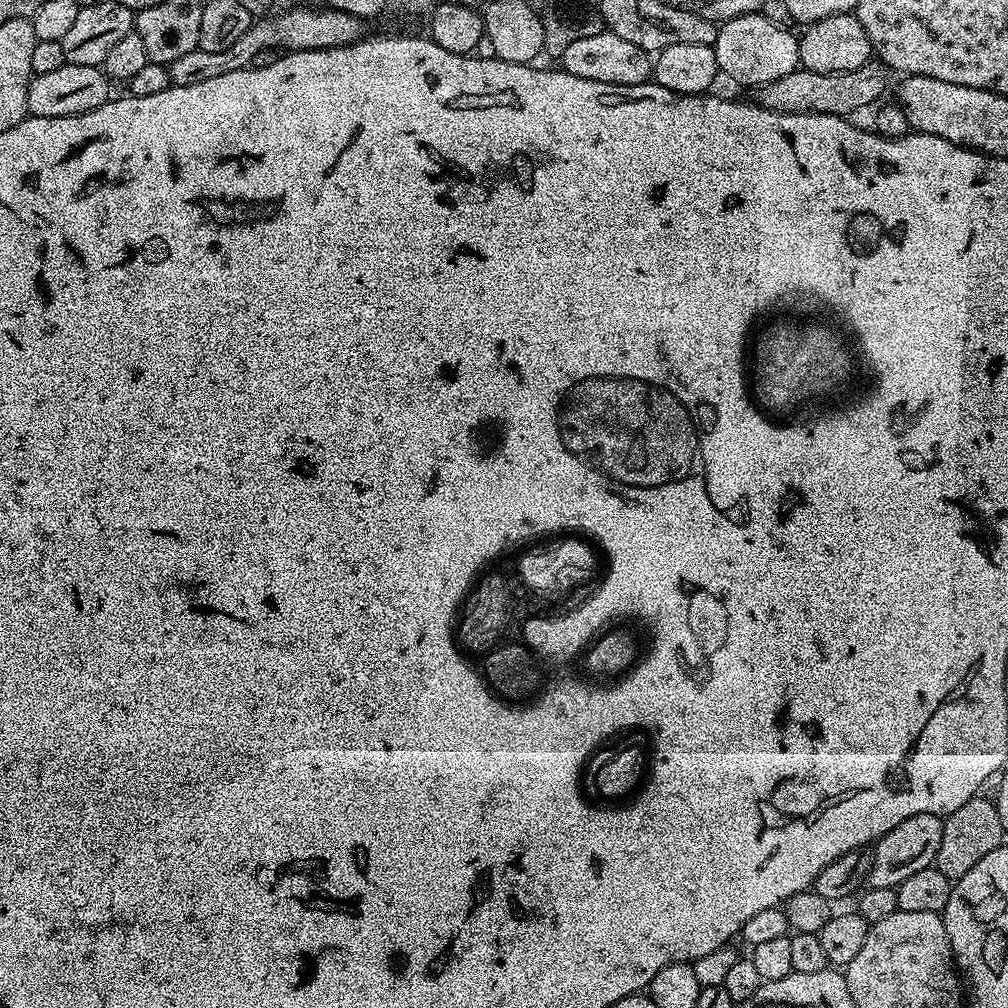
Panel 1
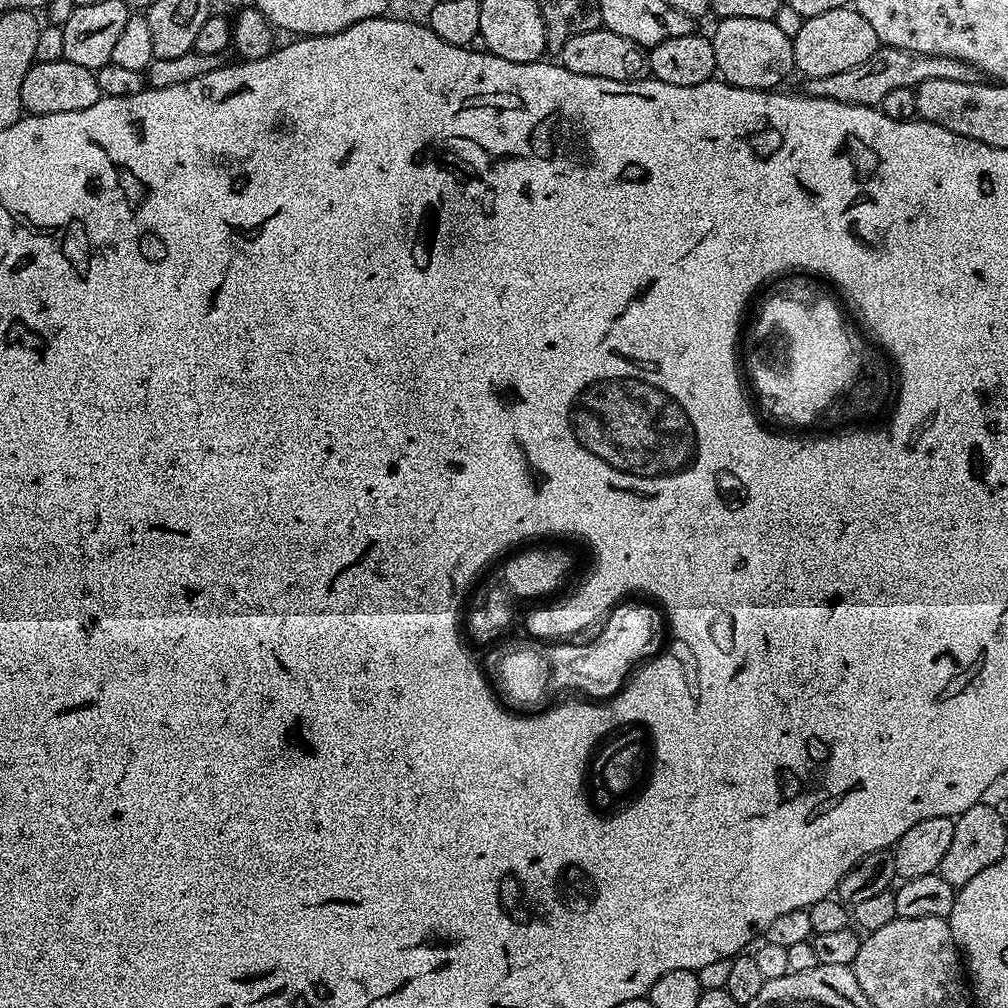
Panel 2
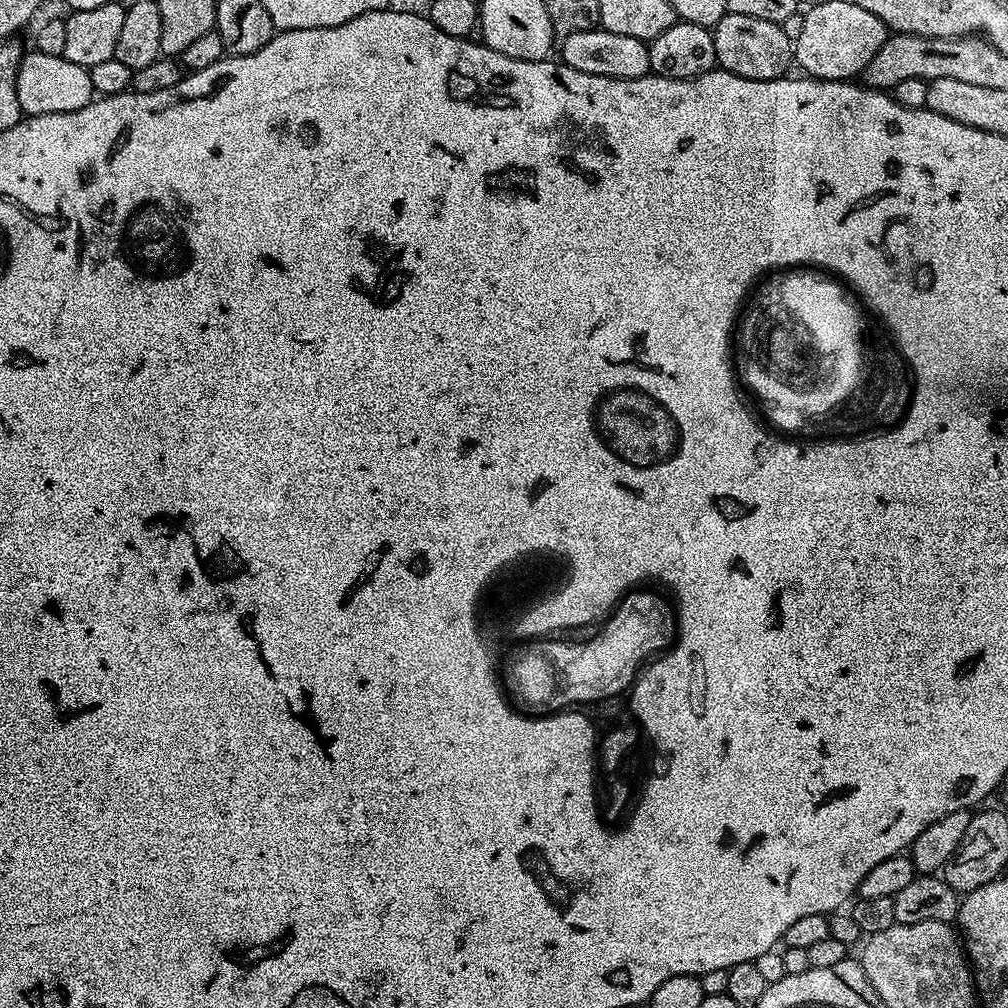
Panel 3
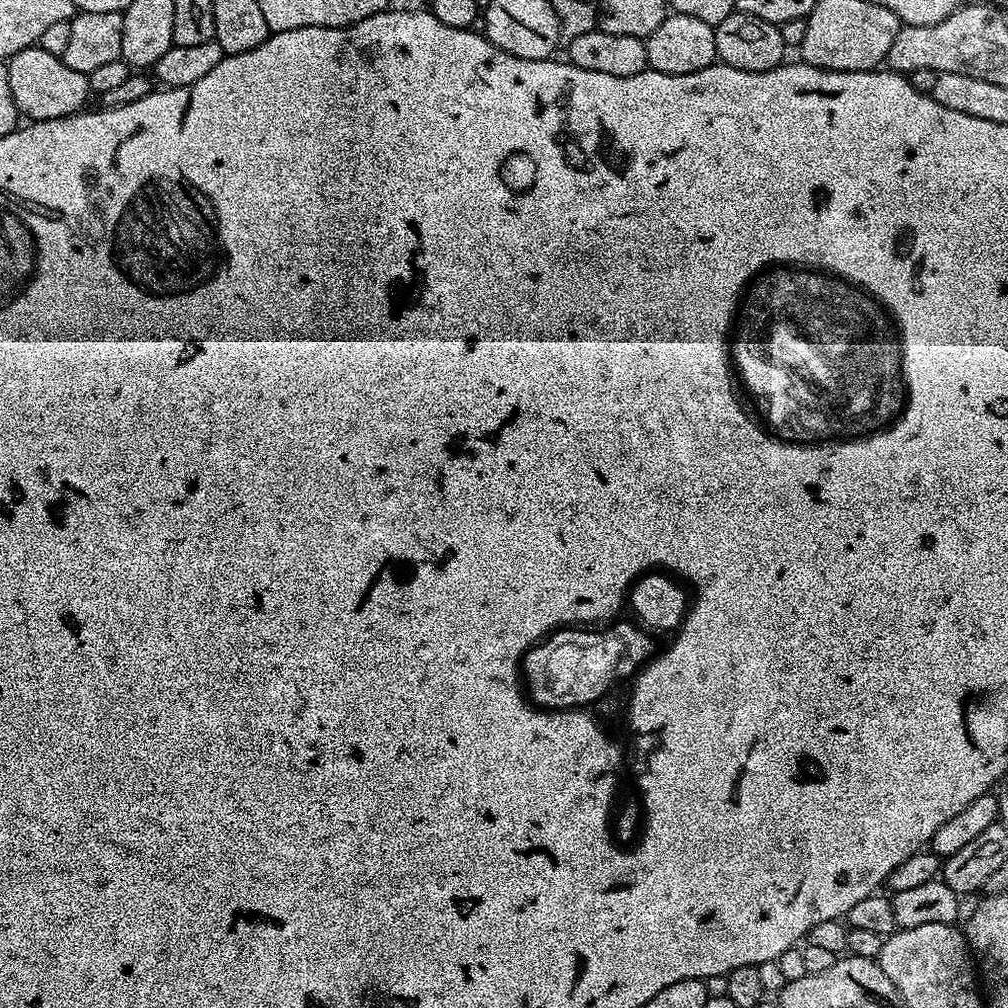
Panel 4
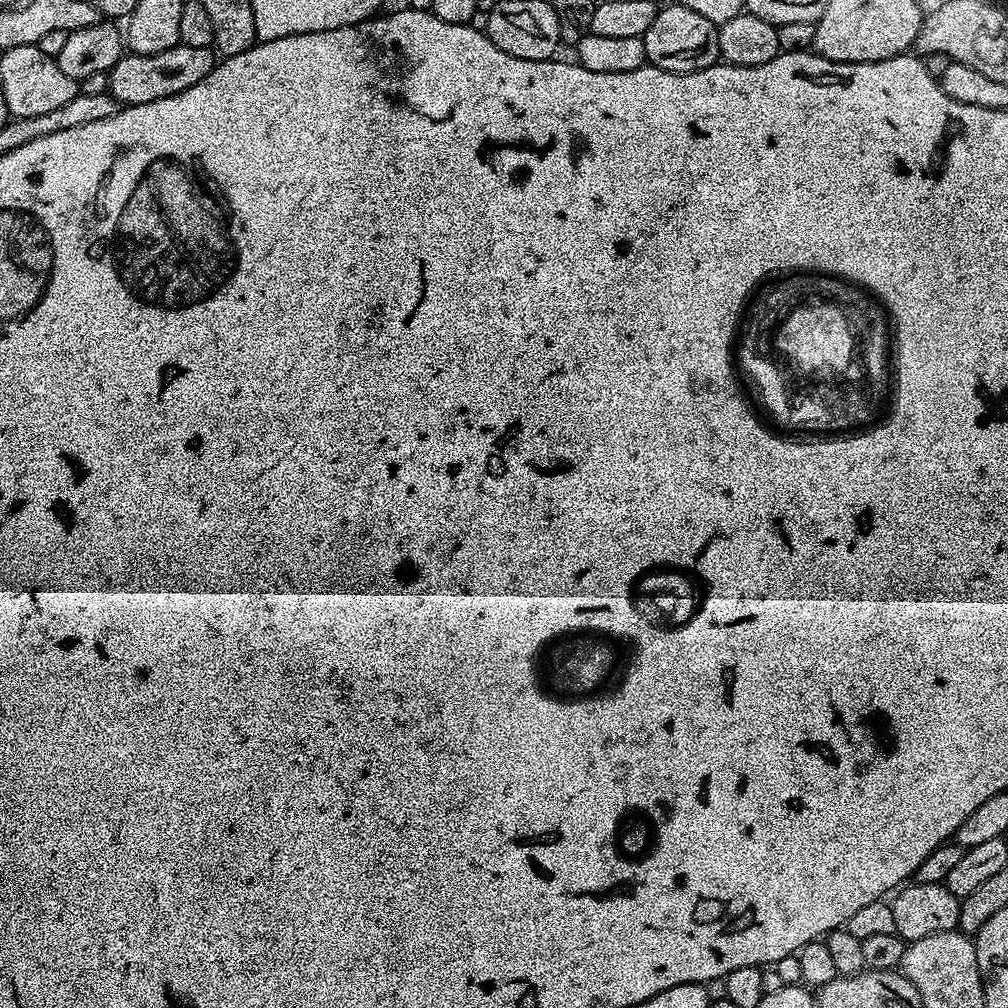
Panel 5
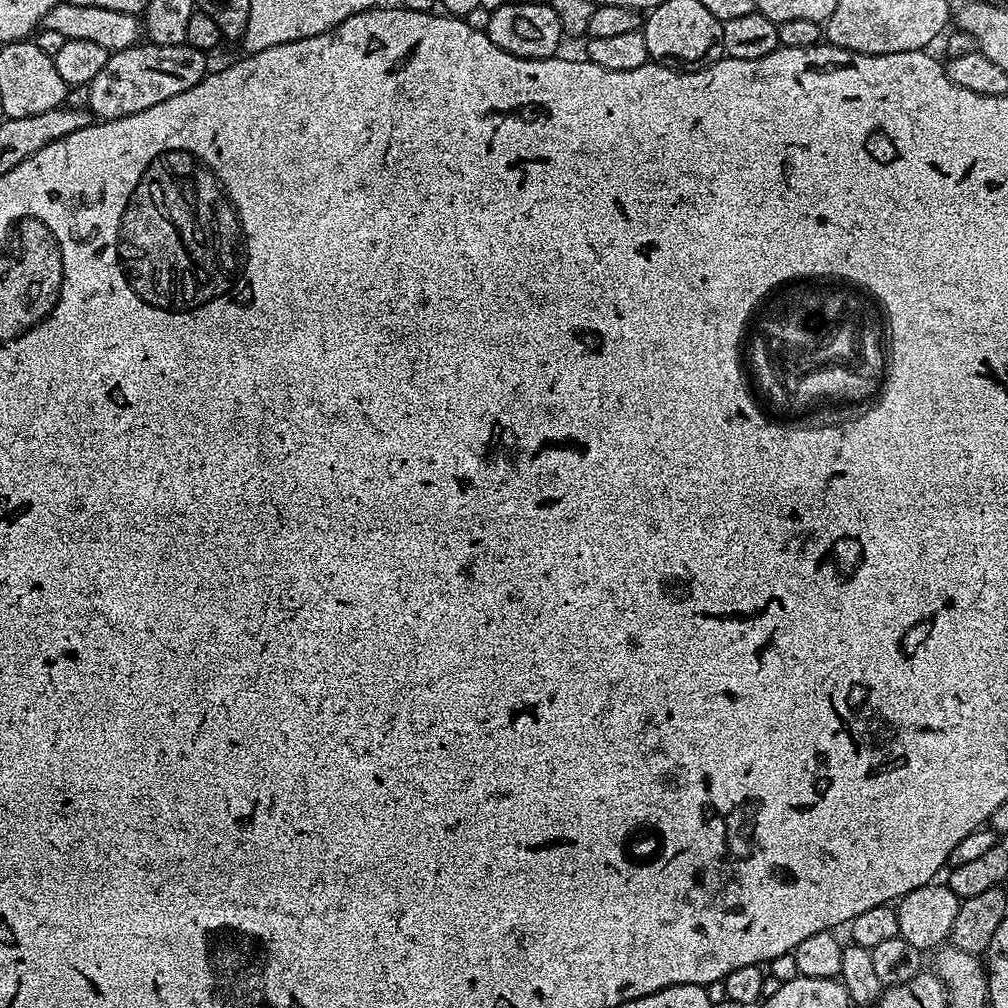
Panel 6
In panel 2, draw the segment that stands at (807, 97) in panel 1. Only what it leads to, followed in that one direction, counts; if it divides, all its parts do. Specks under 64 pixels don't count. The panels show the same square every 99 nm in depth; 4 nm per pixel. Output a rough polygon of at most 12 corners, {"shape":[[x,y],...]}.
{"shape":[[879,47],[866,62],[809,79],[807,95],[878,106],[930,78],[981,83],[958,58]]}

